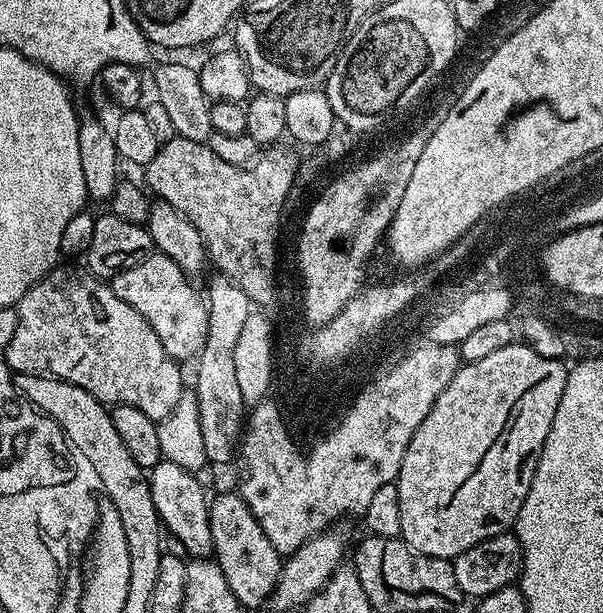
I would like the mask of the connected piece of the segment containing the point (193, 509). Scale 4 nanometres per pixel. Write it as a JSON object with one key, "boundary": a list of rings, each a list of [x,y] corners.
{"boundary":[[[161,458],[146,476],[146,492],[156,503],[156,515],[163,527],[168,528],[184,543],[192,558],[208,558],[213,555],[210,520],[208,518],[209,493],[201,486],[195,471],[178,466]]]}

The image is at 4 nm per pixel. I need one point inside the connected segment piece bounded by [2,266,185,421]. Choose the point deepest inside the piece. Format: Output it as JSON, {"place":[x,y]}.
{"place":[71,326]}

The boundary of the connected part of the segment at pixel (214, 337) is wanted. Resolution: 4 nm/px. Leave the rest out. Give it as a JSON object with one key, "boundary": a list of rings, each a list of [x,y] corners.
{"boundary":[[[213,275],[206,291],[208,306],[207,340],[200,349],[196,363],[196,405],[199,414],[199,430],[202,434],[202,444],[205,459],[216,466],[228,461],[235,455],[237,442],[243,433],[246,414],[246,399],[244,398],[236,370],[232,349],[238,340],[242,324],[251,311],[252,303],[248,295],[233,283],[228,276]]]}

